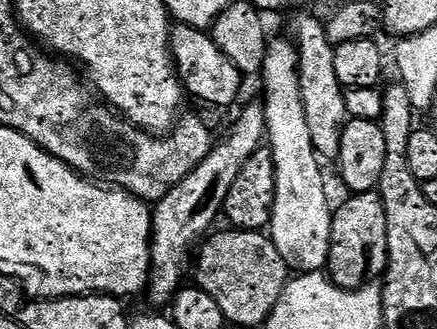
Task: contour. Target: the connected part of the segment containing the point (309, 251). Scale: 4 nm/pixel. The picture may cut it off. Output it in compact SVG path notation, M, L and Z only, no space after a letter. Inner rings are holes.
M269 39L264 58L264 100L262 107L268 123L266 133L267 147L272 149L274 170L276 171L276 193L270 235L278 254L286 261L293 273L318 272L327 265L330 248L330 230L332 229L333 205L328 205L328 192L324 189L324 172L320 169L321 157L316 154L316 147L310 138L310 126L306 126L306 110L302 106L302 90L298 78L298 54L291 39Z

